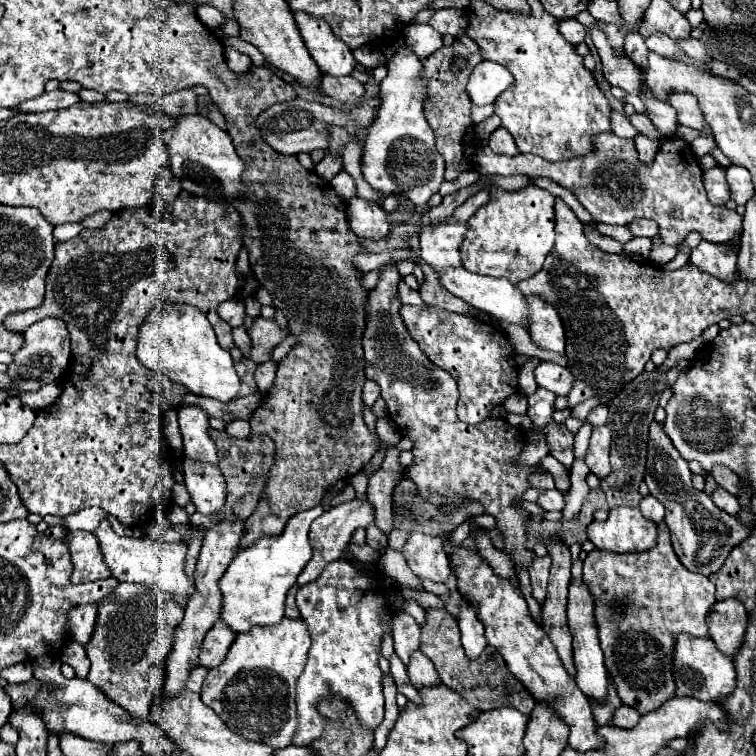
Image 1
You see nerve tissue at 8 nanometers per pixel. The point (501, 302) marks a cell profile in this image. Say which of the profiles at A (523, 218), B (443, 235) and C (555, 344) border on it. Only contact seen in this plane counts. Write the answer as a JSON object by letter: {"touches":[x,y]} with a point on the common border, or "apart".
{"A":{"touches":[488,275]},"B":{"touches":[448,267]},"C":{"touches":[528,309]}}

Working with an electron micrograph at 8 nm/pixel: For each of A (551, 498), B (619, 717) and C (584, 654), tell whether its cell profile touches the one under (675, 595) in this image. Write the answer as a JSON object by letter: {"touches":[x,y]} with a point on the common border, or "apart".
{"A":"apart","B":{"touches":[632,707]},"C":{"touches":[596,626]}}

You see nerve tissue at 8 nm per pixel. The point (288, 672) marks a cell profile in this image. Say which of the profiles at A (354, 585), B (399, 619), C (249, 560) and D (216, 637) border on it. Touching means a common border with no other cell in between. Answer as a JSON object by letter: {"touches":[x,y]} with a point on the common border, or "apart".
{"A":{"touches":[300,675]},"B":"apart","C":{"touches":[259,626]},"D":{"touches":[225,656]}}

